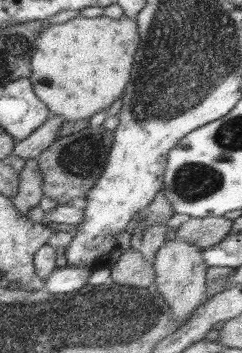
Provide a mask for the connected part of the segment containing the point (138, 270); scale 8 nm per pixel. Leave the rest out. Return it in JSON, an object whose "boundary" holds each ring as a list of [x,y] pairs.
{"boundary":[[[135,249],[123,250],[114,265],[109,268],[110,277],[114,283],[147,287],[154,282],[154,268],[152,263],[143,258]]]}

